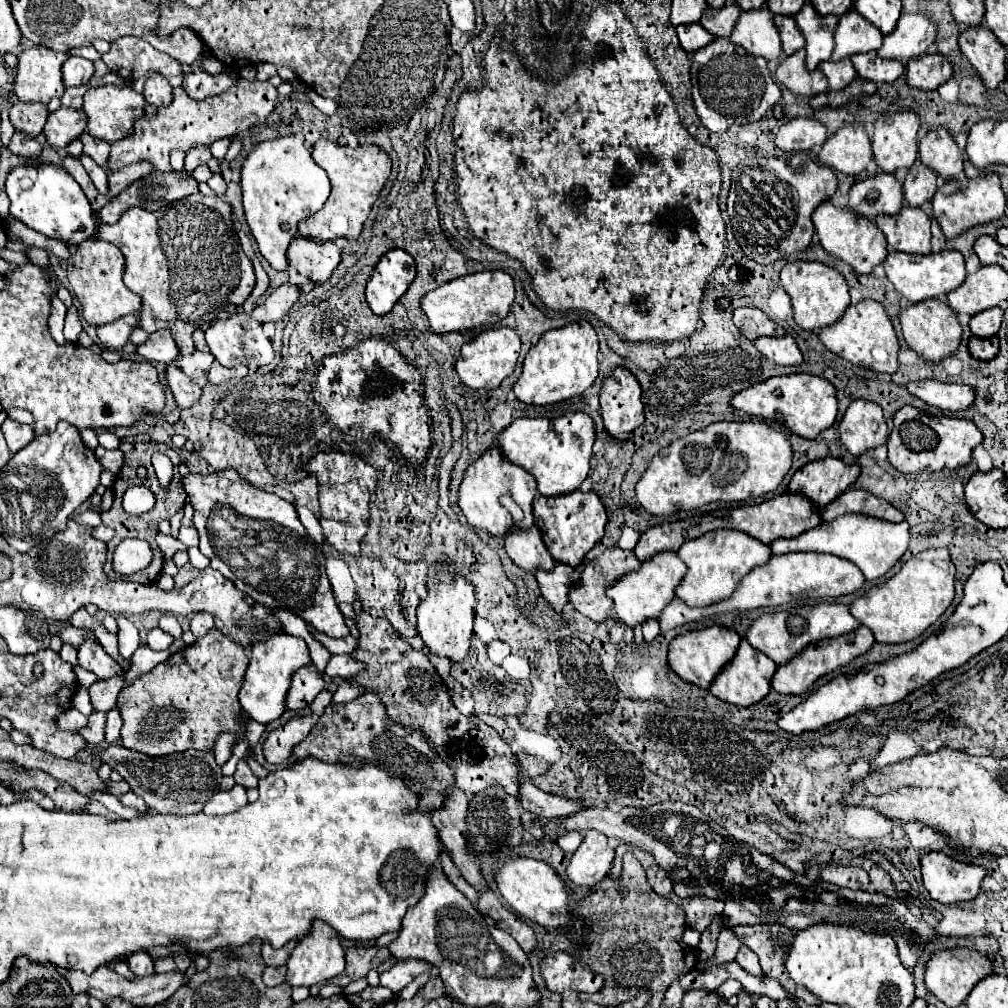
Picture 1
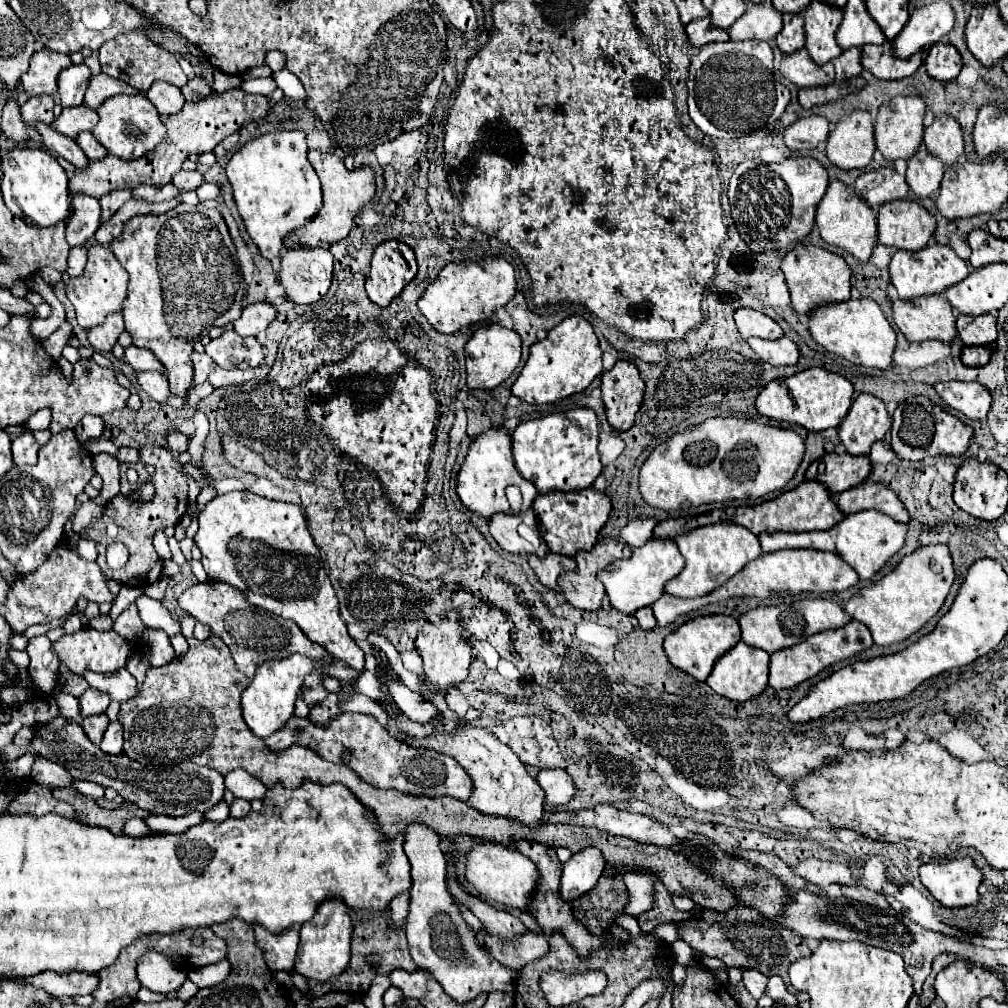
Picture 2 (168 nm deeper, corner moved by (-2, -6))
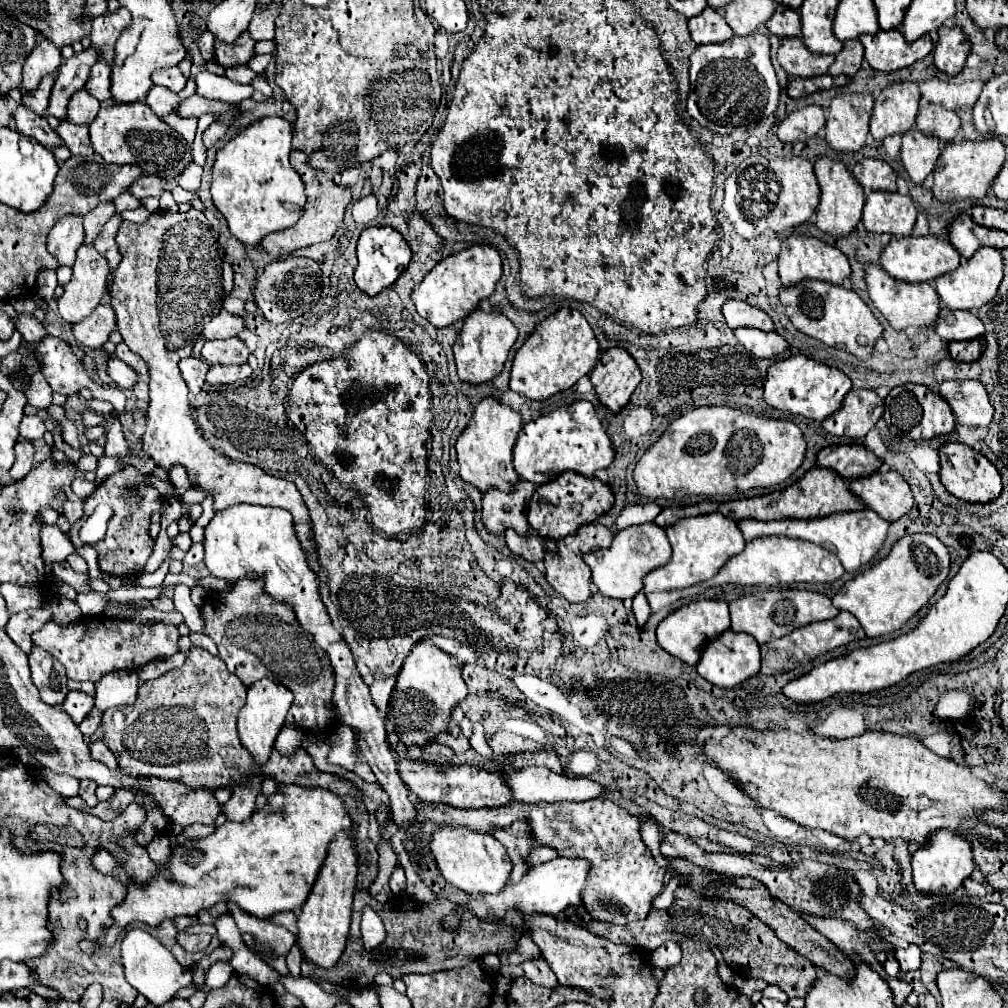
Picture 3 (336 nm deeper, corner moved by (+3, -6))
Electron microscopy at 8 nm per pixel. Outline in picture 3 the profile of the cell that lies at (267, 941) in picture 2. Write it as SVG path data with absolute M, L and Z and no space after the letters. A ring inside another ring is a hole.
M229 904L231 916L235 918L241 932L247 932L255 938L255 948L261 954L269 956L287 956L291 946L295 944L295 936L281 924L275 924L271 920L261 920L257 916L249 916L247 912L241 912L235 904Z

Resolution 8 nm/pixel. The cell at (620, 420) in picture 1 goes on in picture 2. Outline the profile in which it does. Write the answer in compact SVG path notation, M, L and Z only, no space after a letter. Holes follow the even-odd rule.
M618 360L612 370L602 374L600 390L608 422L620 432L630 430L644 394L638 368L628 360Z

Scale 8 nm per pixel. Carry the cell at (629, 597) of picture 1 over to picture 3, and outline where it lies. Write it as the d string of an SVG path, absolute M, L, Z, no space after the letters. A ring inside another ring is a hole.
M639 524L627 530L621 530L613 536L611 548L599 548L593 550L591 554L585 554L585 562L593 572L593 582L599 588L599 592L607 598L617 598L617 600L627 600L635 598L643 590L643 578L665 566L671 558L671 544L665 536L663 528L657 528L657 524Z

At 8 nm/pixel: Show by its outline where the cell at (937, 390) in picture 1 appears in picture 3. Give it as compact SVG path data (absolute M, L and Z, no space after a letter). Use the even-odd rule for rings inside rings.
M947 380L941 382L939 394L949 402L959 424L989 426L993 406L985 386L977 380Z

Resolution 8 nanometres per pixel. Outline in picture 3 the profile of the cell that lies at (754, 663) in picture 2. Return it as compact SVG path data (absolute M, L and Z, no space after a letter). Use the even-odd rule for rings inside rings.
M727 630L721 634L721 638L715 638L709 642L701 654L701 660L697 664L697 672L711 684L719 688L735 688L755 676L761 668L761 654L759 654L759 644L745 634L735 634L733 630Z

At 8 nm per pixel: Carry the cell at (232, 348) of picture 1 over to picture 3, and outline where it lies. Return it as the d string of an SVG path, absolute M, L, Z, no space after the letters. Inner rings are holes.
M227 338L227 340L207 340L203 350L203 360L205 364L213 366L213 364L245 364L247 356L251 354L249 348L245 346L245 342L241 342L239 338Z

